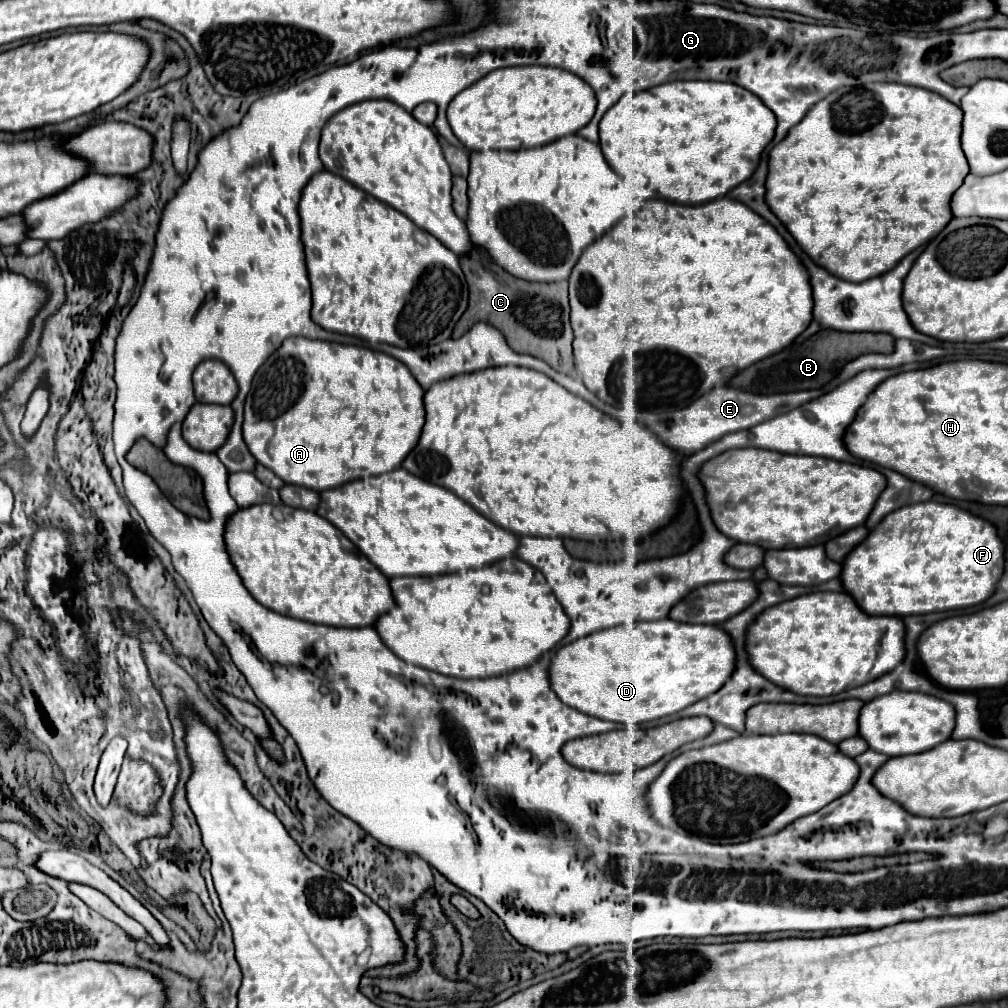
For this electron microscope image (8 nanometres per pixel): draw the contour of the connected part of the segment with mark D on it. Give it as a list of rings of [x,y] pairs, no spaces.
[[[664,618],[656,622],[614,626],[562,646],[552,660],[550,682],[564,704],[584,714],[620,724],[640,724],[680,712],[686,706],[708,698],[724,686],[728,676],[732,676],[732,668],[736,668],[736,650],[732,638],[720,626],[686,624]]]

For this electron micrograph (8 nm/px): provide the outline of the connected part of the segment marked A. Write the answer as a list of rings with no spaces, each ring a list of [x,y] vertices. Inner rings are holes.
[[[294,336],[294,338],[286,338],[282,342],[282,346],[256,372],[256,376],[252,380],[252,390],[246,398],[242,430],[244,430],[244,442],[248,444],[248,450],[258,460],[258,464],[264,464],[266,468],[270,468],[286,484],[304,486],[304,488],[310,488],[316,492],[324,492],[324,490],[344,486],[352,480],[360,480],[366,476],[376,476],[376,474],[380,476],[384,472],[400,468],[404,458],[408,456],[408,452],[412,448],[416,448],[416,444],[420,440],[420,432],[424,426],[424,414],[426,414],[424,412],[424,390],[420,388],[420,384],[416,384],[416,380],[412,380],[412,374],[408,372],[408,368],[404,364],[400,364],[400,360],[396,360],[384,352],[374,352],[364,346],[346,346],[346,344],[336,344],[336,342]]]

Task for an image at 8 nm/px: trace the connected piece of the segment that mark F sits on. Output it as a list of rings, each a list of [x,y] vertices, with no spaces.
[[[930,500],[924,504],[904,506],[888,514],[868,534],[868,538],[846,556],[842,566],[842,584],[866,614],[904,618],[910,614],[960,610],[982,604],[996,592],[998,580],[1004,574],[1004,562],[1004,542],[988,520],[960,510],[958,506]]]

